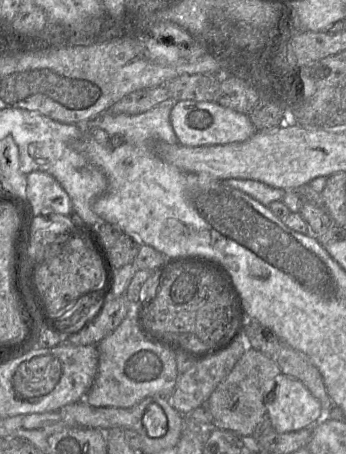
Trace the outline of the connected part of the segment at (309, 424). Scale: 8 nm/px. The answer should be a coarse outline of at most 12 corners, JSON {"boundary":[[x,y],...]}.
{"boundary":[[281,374],[266,415],[274,431],[312,428],[324,409],[299,380]]}

